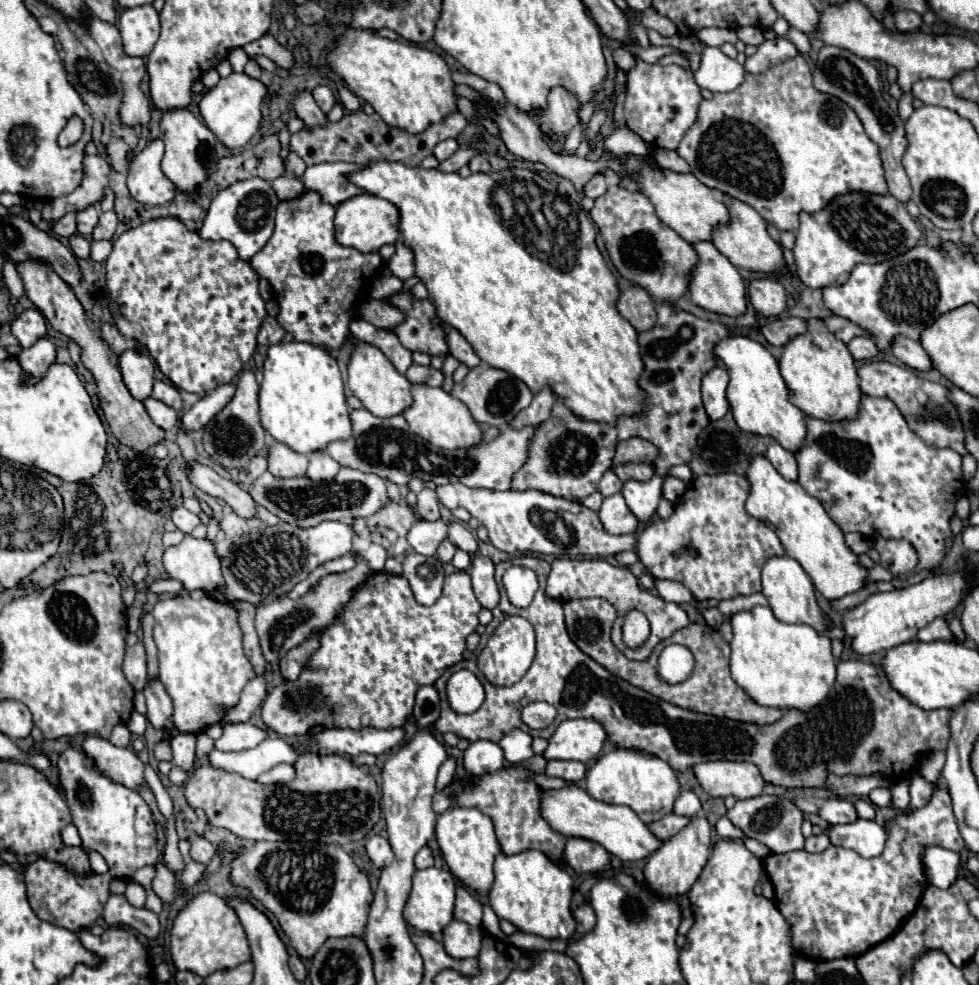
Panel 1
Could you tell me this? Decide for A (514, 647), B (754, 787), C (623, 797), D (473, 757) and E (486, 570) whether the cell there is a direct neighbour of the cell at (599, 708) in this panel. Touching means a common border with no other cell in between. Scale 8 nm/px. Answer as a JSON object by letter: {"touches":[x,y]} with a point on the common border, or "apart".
{"A":{"touches":[487,641]},"B":{"touches":[734,760]},"C":{"touches":[650,753]},"D":{"touches":[485,739]},"E":{"touches":[497,587]}}

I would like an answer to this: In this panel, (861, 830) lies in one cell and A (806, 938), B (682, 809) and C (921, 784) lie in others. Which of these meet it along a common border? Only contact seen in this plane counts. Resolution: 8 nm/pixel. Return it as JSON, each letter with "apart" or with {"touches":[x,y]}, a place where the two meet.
{"A":{"touches":[861,855]},"B":"apart","C":"apart"}

